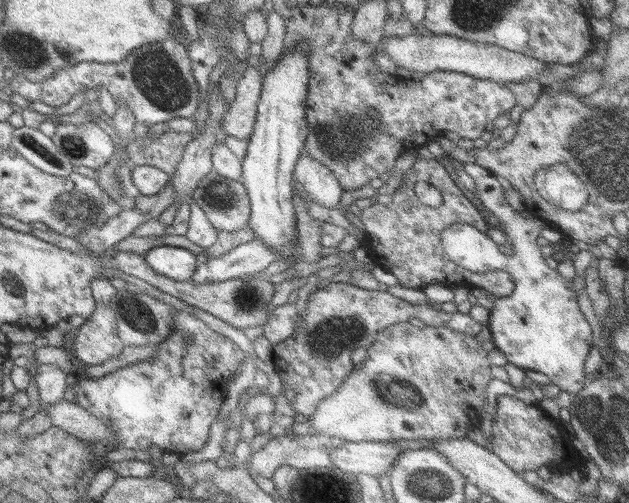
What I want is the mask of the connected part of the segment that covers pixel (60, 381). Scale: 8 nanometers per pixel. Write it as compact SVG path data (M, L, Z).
M39 363L35 367L34 380L42 407L50 407L63 400L66 387L71 384L70 376L54 364Z

